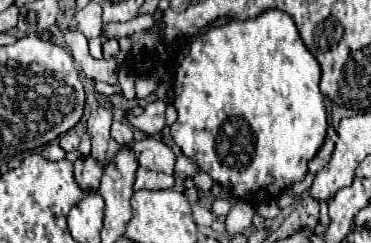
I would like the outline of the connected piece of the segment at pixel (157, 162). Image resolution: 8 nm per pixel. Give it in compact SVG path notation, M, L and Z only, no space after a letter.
M145 137L141 141L133 141L133 151L135 151L141 167L147 167L153 171L163 171L163 173L169 173L175 179L179 179L179 173L175 171L175 153L161 139Z

